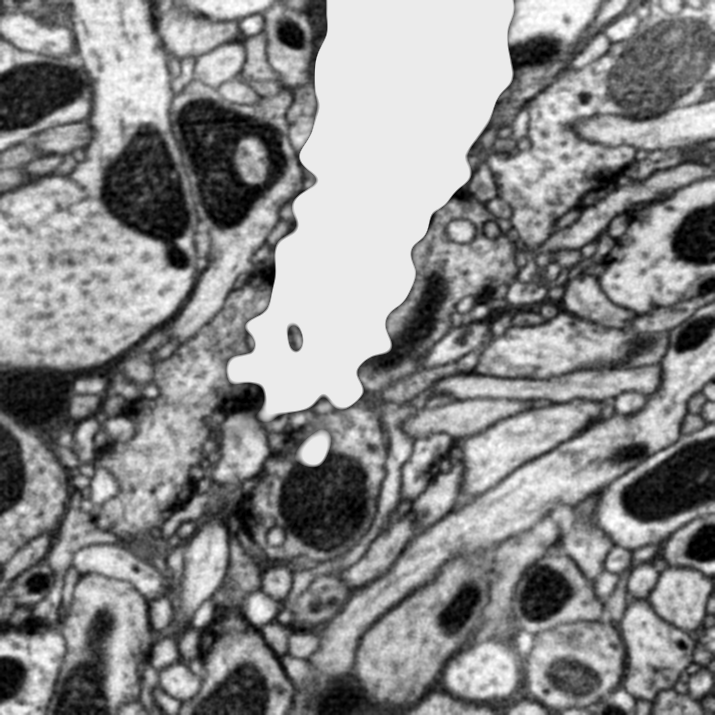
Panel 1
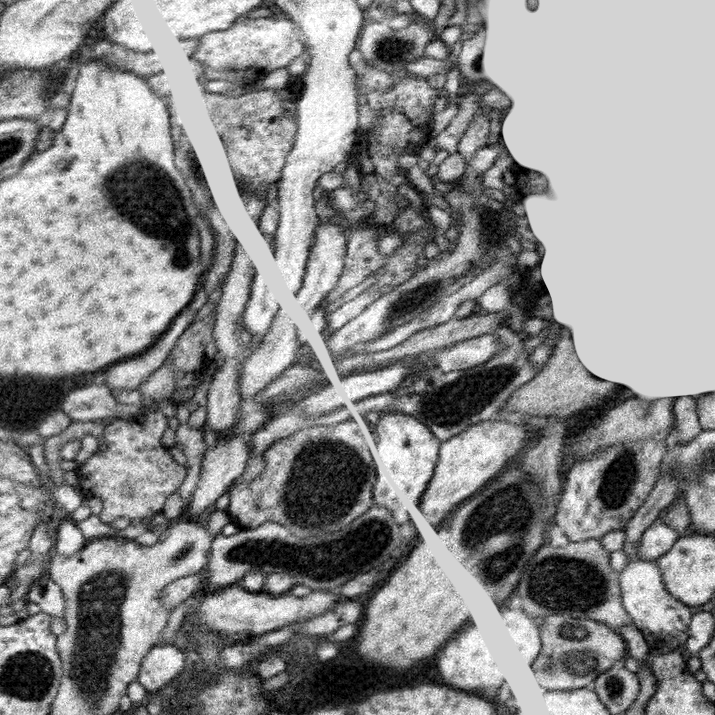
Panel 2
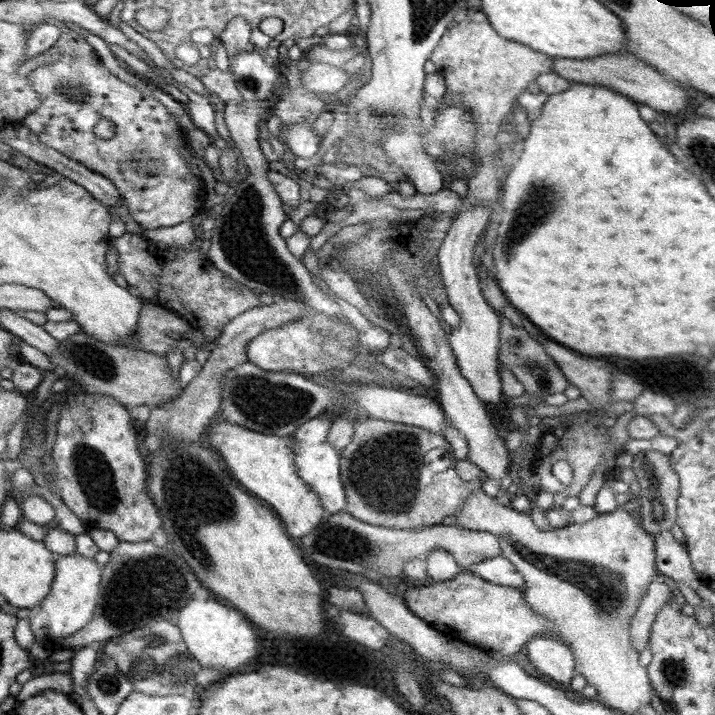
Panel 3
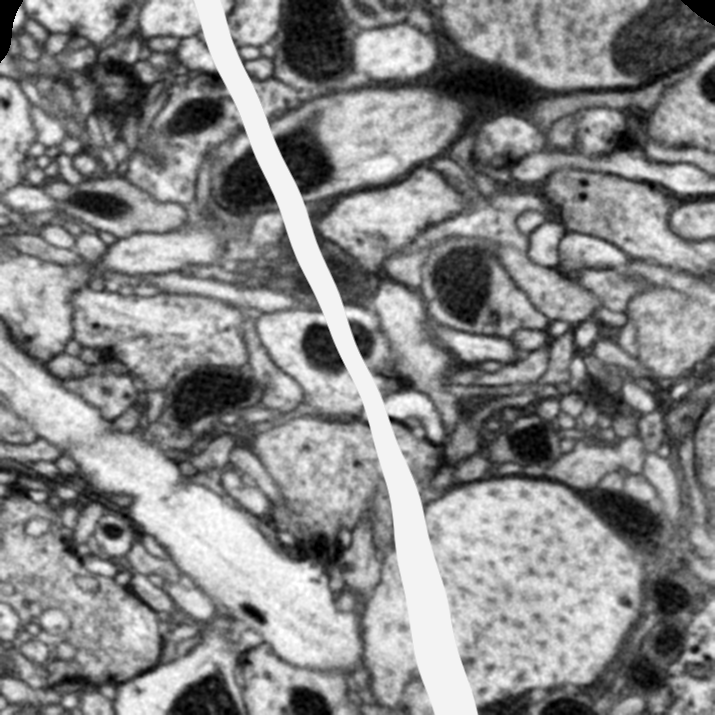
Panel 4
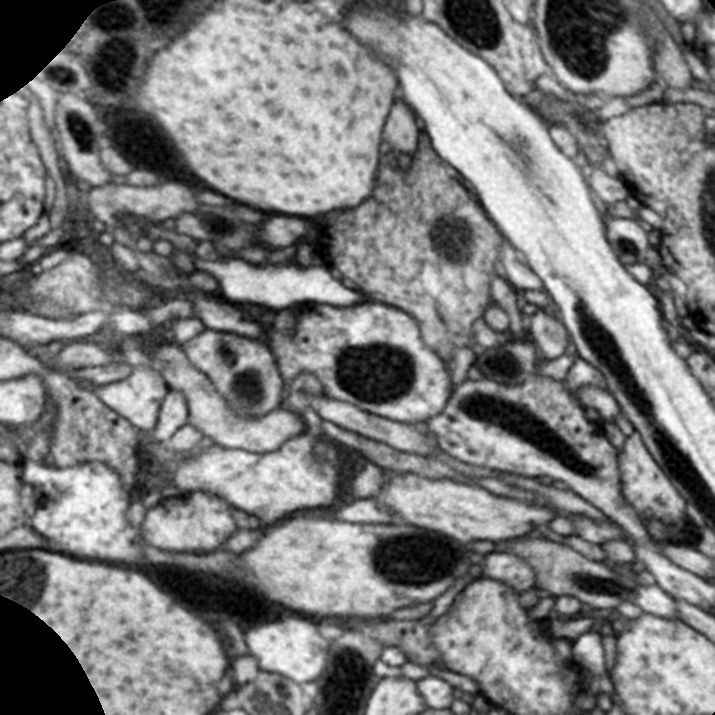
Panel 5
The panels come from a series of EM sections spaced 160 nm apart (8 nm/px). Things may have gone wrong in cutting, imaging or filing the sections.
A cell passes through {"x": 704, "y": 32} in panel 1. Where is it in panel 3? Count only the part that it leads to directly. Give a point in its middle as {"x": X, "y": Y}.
{"x": 74, "y": 94}

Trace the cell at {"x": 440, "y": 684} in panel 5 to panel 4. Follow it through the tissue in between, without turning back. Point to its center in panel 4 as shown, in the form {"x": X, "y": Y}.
{"x": 197, "y": 56}

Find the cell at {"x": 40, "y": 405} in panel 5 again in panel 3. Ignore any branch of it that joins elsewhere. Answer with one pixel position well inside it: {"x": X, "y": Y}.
{"x": 552, "y": 659}

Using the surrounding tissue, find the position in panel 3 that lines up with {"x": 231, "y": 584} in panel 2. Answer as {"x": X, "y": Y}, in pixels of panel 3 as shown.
{"x": 470, "y": 578}

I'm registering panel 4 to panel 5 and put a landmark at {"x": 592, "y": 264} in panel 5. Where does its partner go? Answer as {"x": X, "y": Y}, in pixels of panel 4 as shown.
{"x": 148, "y": 505}

